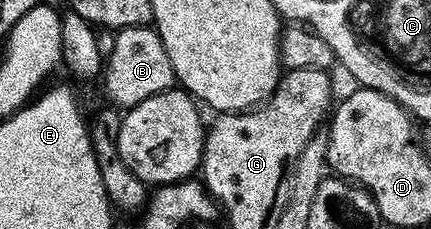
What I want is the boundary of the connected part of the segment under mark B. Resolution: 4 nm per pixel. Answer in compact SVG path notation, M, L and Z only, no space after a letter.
M130 26L115 34L113 50L102 67L102 80L103 90L111 101L108 103L115 108L130 108L141 104L141 100L149 100L149 96L157 96L157 92L172 89L176 76L157 31L151 26Z

